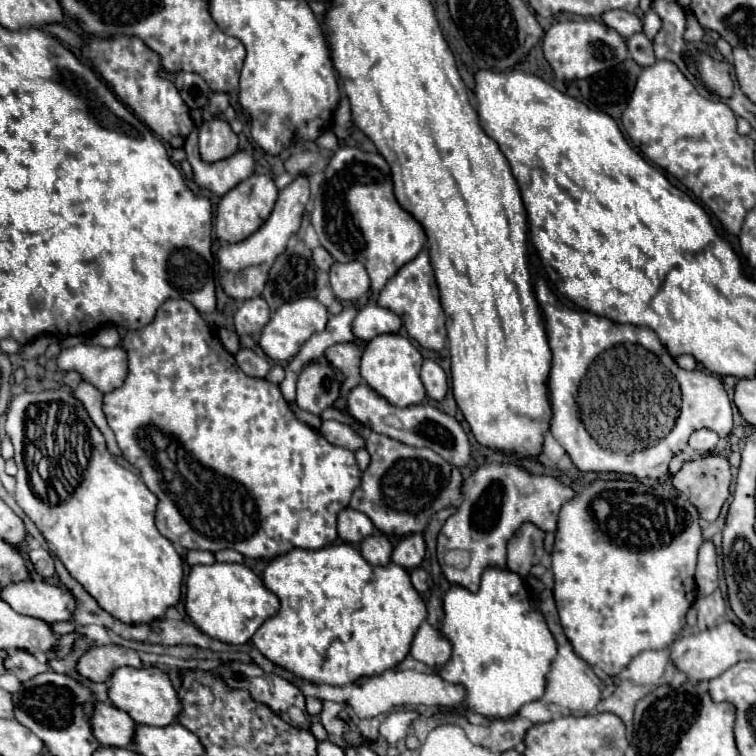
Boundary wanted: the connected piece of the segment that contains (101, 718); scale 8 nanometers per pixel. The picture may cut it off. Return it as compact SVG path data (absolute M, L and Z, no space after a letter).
M95 703L91 725L93 735L97 737L97 741L101 741L101 745L129 747L135 739L137 723L125 711L119 711L113 705Z

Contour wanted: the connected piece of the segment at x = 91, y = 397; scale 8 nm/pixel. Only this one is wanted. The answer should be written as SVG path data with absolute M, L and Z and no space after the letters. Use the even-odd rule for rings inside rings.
M81 383L75 391L73 391L73 395L85 405L85 409L87 409L87 413L89 413L89 417L93 419L93 423L99 427L99 431L103 433L106 445L109 452L114 456L121 456L121 451L118 448L115 436L111 427L107 425L107 419L105 419L105 413L103 413L103 393L97 389L97 387L93 387L91 383Z

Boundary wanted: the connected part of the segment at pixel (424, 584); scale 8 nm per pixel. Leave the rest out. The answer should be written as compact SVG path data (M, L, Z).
M417 567L411 571L411 583L419 593L425 593L429 589L429 575L425 573L425 569Z

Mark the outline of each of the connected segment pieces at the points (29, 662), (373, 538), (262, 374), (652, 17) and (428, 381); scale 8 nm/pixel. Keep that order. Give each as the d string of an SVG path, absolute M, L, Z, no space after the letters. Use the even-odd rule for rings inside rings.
M17 651L15 655L9 655L5 659L5 667L7 671L13 671L13 675L19 679L19 681L31 681L33 677L37 677L39 673L45 673L49 671L49 665L43 665L39 663L31 653L27 651Z
M375 533L375 535L369 535L367 539L363 539L363 543L361 543L361 555L373 567L389 565L391 563L391 551L393 551L393 543L385 535Z
M239 349L237 355L235 355L235 359L237 359L237 365L241 367L241 371L247 373L247 375L251 375L251 377L255 377L255 379L265 379L267 373L273 367L265 357L257 355L251 349Z
M649 9L649 11L645 13L645 19L643 19L643 33L645 33L649 39L653 39L653 37L657 35L659 27L661 27L659 15L657 15L653 9Z
M427 359L423 363L423 369L421 369L421 379L423 379L423 385L427 389L427 395L435 401L441 401L447 393L447 375L445 371L431 359Z

